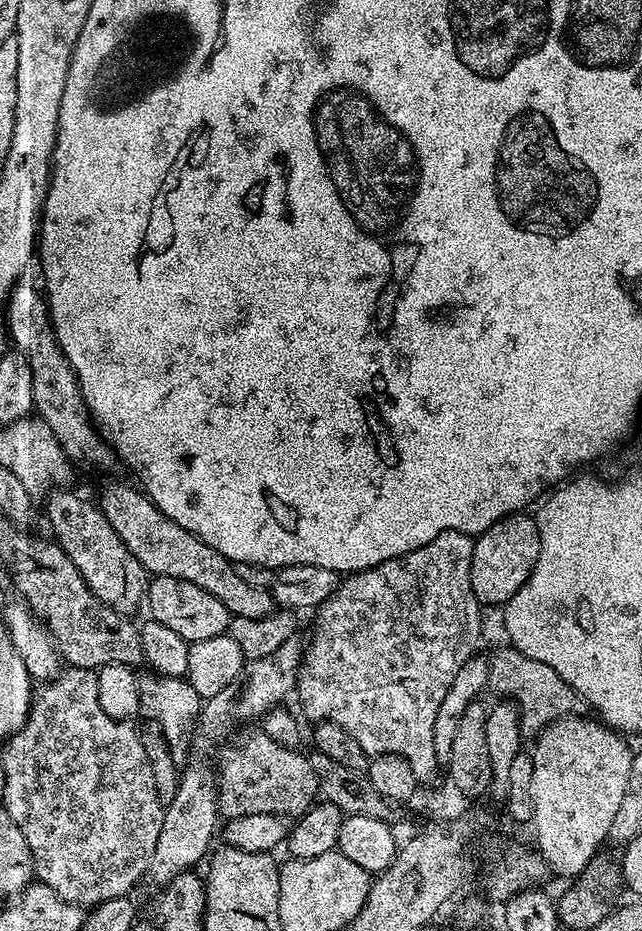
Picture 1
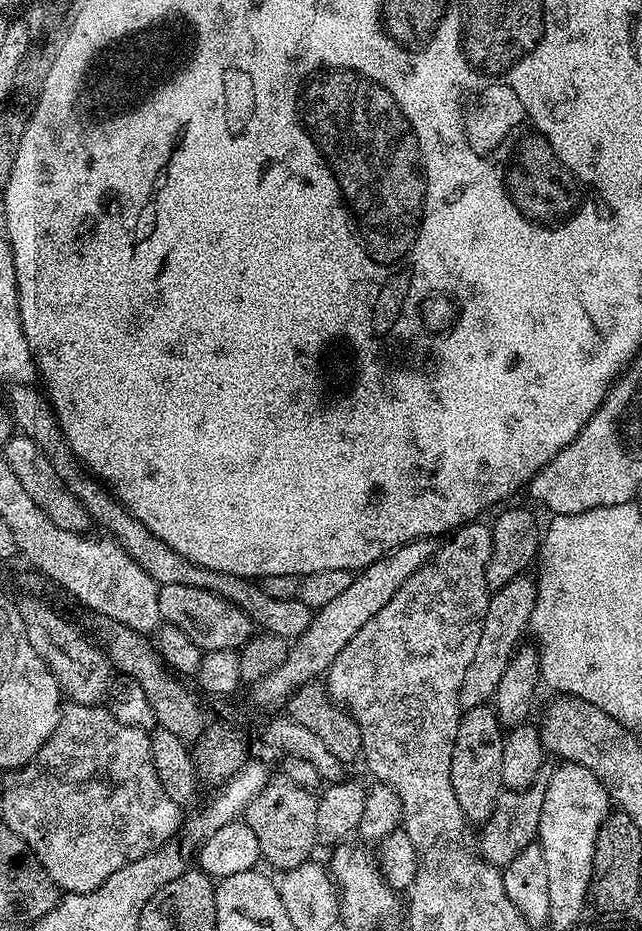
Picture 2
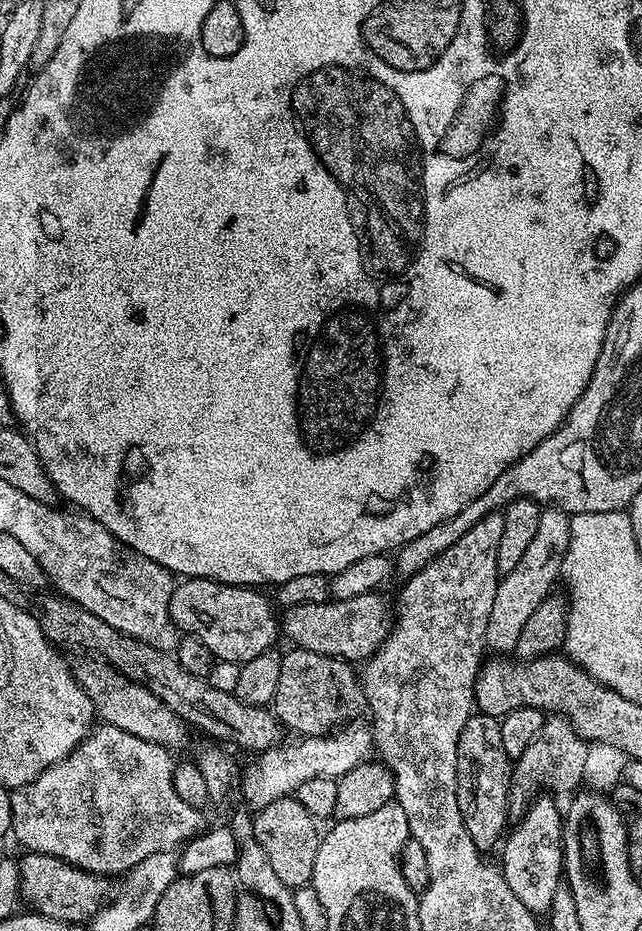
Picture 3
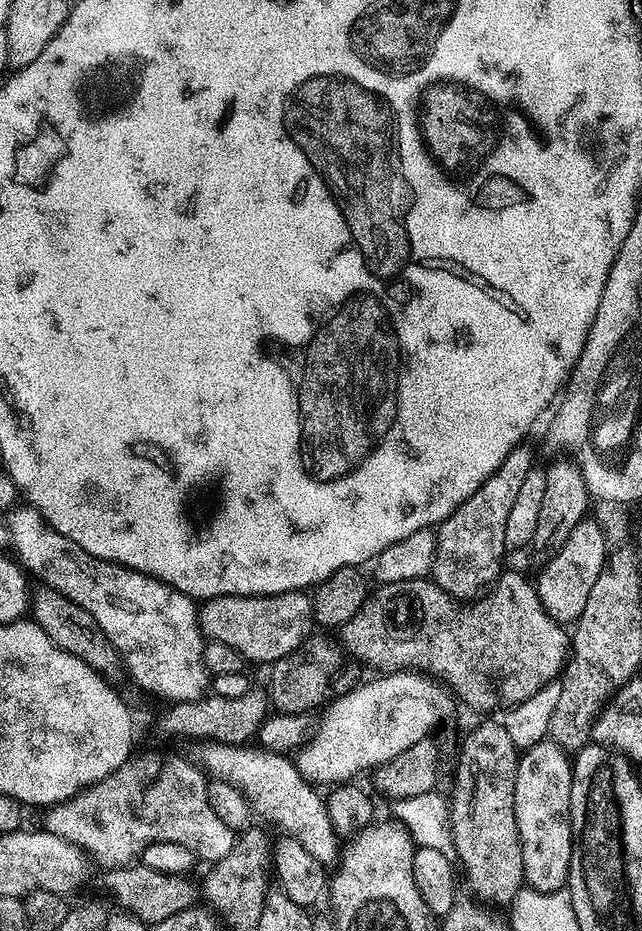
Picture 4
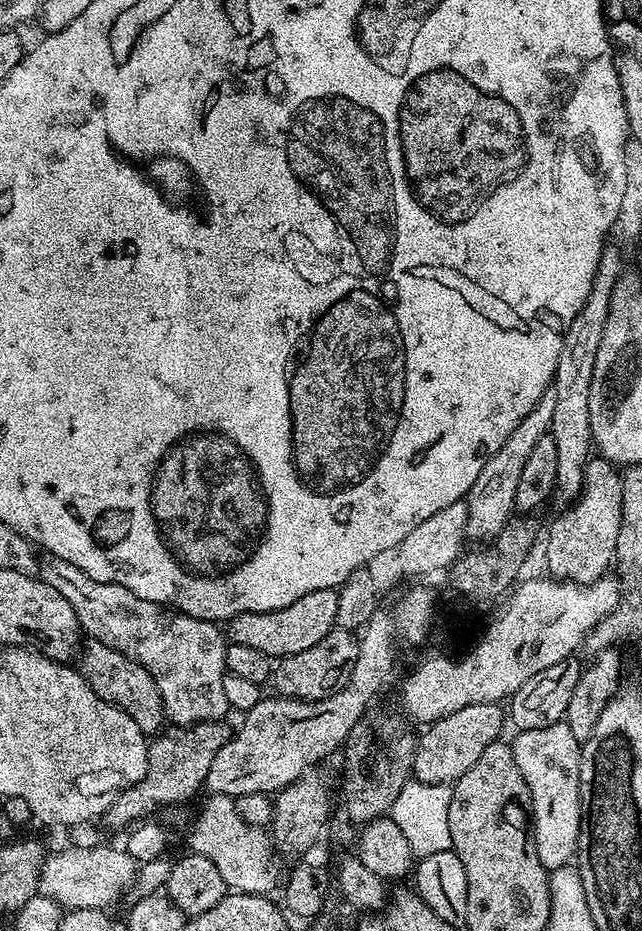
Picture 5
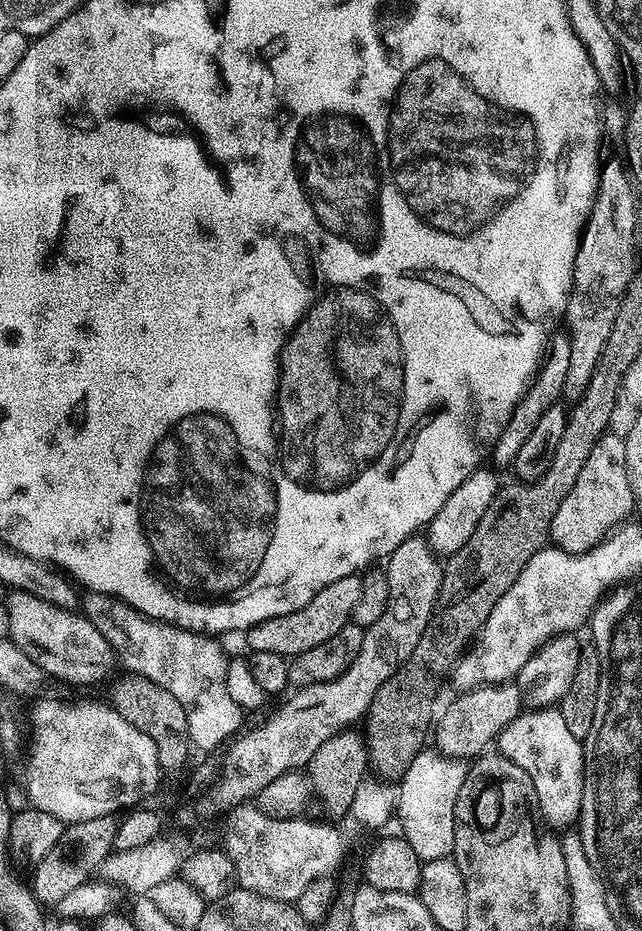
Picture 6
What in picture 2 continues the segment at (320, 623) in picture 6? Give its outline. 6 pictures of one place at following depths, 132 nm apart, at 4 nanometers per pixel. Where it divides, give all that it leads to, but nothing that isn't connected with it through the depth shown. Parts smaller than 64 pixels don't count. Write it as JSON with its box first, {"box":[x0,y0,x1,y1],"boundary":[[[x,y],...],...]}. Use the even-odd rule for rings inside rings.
{"box":[158,585,254,652],"boundary":[[[166,585],[158,594],[160,619],[170,626],[178,626],[201,652],[214,650],[240,650],[254,635],[254,625],[246,613],[210,590],[198,589],[190,585]]]}

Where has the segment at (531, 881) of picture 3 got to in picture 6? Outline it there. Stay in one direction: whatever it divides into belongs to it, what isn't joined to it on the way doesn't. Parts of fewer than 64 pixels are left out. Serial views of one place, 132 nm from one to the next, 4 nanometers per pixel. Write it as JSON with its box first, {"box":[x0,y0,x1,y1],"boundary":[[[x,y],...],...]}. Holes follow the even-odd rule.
{"box":[498,707,584,829],"boundary":[[[559,707],[521,711],[518,718],[500,731],[498,751],[530,774],[536,791],[536,807],[545,825],[553,829],[568,828],[579,821],[584,789],[584,746],[570,734]]]}

